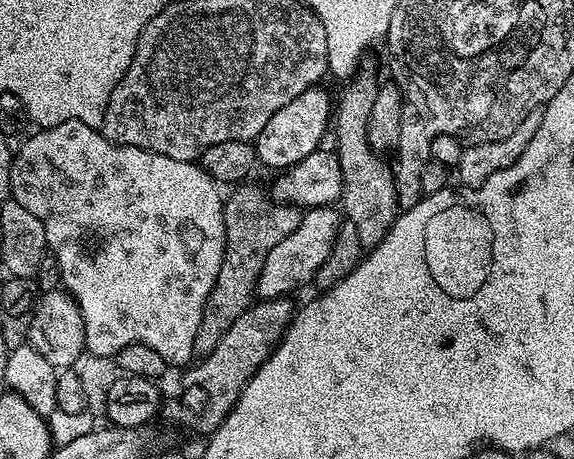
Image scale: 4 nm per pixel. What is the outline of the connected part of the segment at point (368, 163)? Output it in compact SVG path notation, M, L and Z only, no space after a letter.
M356 78L340 96L334 108L334 132L336 128L336 144L334 151L340 158L340 169L344 175L343 211L347 223L358 230L358 238L362 238L362 246L366 250L377 248L392 229L392 223L398 215L398 197L396 194L396 178L390 164L379 151L372 148L368 141L368 123L371 108L374 106L377 81Z

